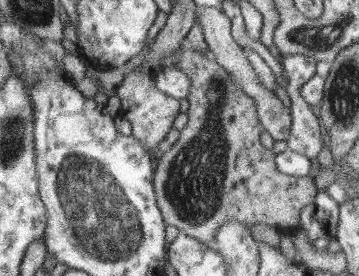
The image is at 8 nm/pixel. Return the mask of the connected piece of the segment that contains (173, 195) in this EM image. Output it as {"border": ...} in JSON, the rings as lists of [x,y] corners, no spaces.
{"border":[[[186,43],[180,51],[181,58],[175,66],[181,68],[181,71],[187,73],[193,81],[187,99],[190,104],[189,123],[182,129],[179,139],[169,151],[162,155],[154,177],[158,206],[166,223],[211,246],[215,246],[219,226],[229,220],[239,220],[247,224],[249,229],[256,223],[264,223],[275,228],[299,227],[303,208],[313,203],[318,196],[314,178],[307,176],[307,191],[301,193],[305,176],[299,176],[297,181],[297,176],[283,173],[278,168],[276,154],[272,149],[263,147],[261,135],[265,127],[261,125],[253,99],[245,97],[245,91],[241,91],[235,77],[218,60],[191,49]]]}

